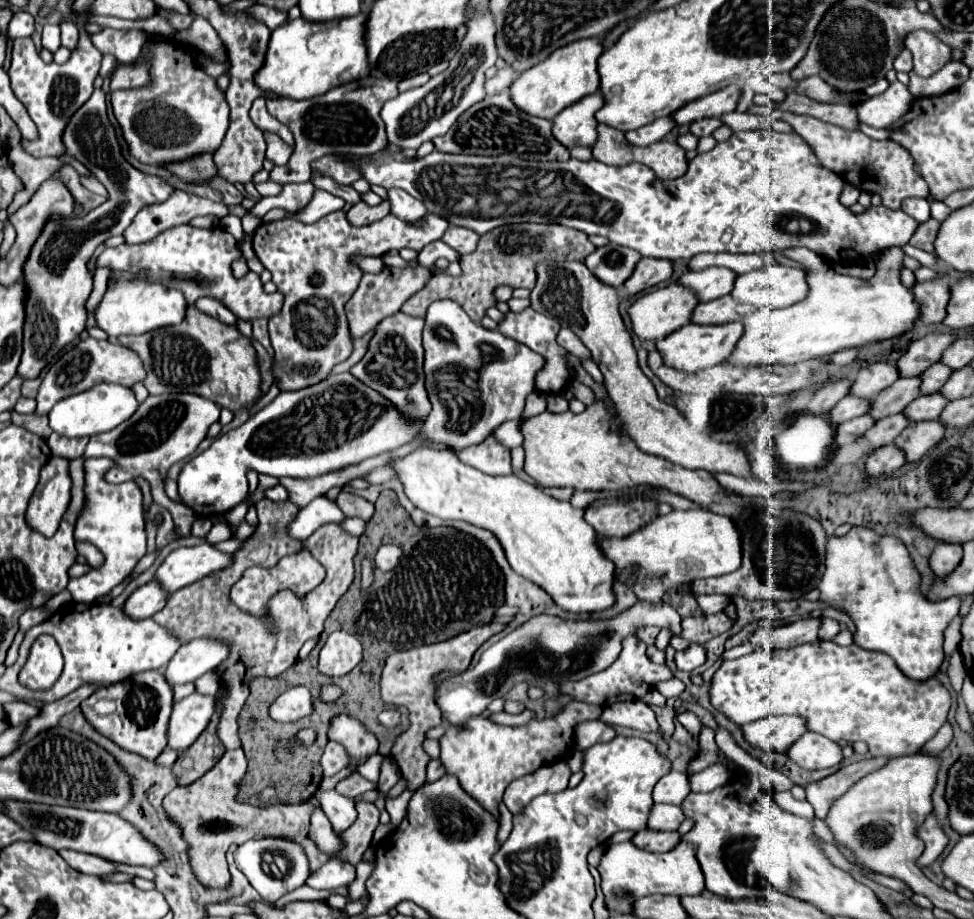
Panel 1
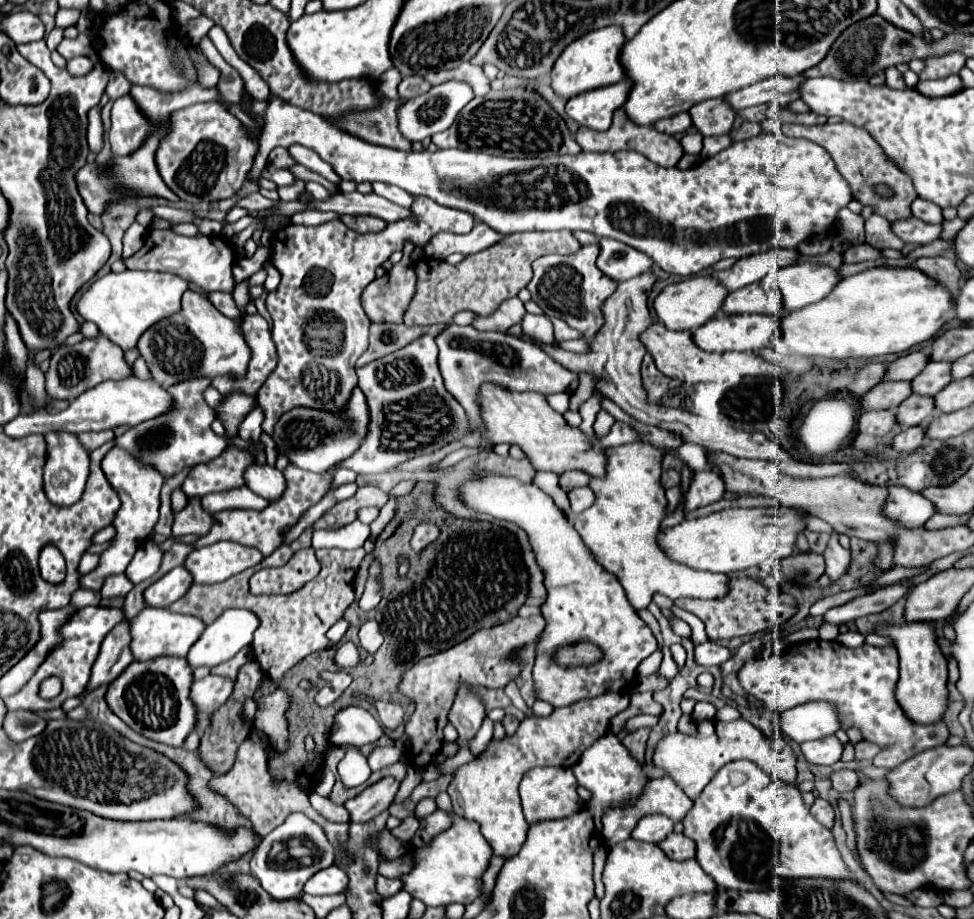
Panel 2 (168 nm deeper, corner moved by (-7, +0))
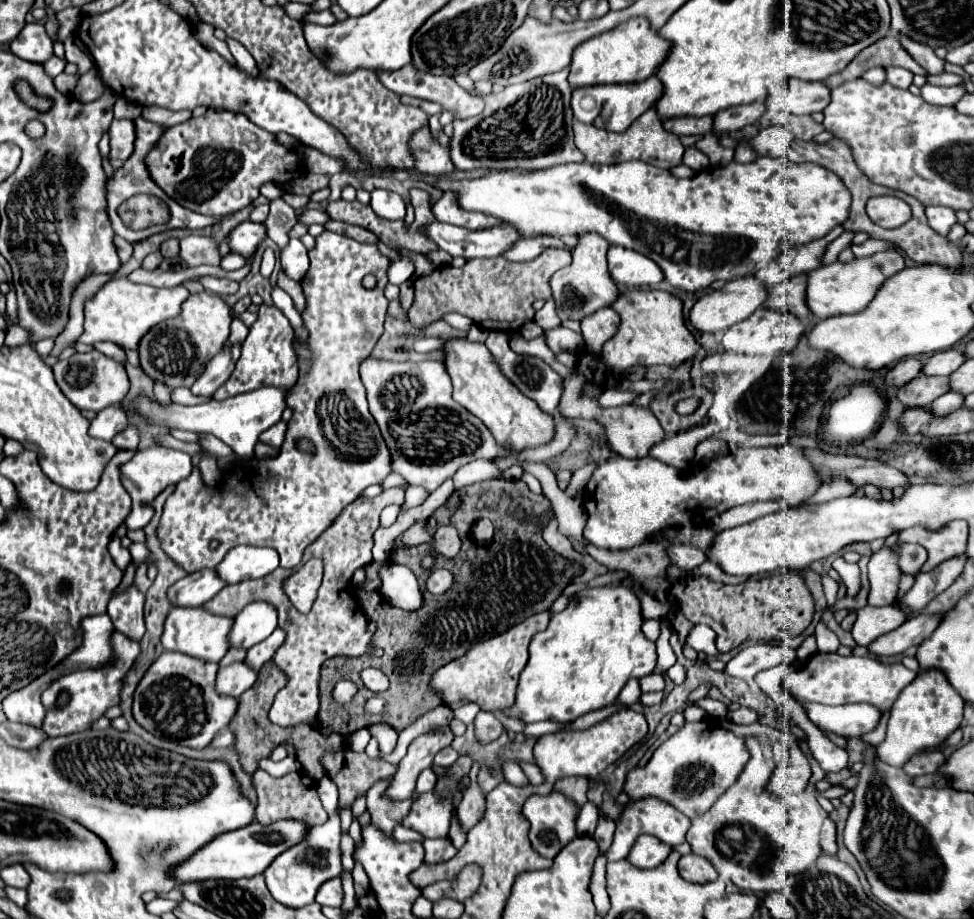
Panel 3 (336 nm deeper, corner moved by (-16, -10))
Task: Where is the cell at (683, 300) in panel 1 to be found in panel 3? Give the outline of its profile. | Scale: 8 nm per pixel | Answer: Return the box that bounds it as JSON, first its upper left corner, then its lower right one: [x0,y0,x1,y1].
[690,277,766,333]

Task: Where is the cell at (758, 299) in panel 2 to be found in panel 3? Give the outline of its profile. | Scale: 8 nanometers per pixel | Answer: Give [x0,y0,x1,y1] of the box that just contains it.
[764,275,810,319]

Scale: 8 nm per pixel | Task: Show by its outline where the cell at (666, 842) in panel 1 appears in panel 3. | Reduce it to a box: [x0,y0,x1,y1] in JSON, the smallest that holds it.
[678,853,718,883]

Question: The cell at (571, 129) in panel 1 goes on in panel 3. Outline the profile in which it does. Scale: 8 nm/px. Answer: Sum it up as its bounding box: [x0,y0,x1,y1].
[572,77,662,133]

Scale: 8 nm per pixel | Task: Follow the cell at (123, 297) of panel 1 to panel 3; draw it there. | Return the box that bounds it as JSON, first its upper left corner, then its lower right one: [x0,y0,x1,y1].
[80,279,188,351]

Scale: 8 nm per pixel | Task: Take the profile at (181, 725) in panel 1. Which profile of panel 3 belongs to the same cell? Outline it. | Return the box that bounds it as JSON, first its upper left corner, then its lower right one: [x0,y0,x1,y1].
[216,661,258,699]

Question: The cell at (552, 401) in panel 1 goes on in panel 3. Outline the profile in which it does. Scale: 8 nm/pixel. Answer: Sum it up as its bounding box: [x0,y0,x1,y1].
[602,289,708,377]

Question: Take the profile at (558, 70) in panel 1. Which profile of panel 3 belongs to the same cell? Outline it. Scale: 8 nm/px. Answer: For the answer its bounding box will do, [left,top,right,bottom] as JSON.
[568,19,668,89]

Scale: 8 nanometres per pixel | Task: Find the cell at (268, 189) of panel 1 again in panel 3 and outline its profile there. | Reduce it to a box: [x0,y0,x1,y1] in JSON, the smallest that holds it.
[266,199,296,249]

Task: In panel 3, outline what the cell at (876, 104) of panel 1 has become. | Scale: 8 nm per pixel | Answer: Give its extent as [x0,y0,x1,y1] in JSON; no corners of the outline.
[886,67,912,89]

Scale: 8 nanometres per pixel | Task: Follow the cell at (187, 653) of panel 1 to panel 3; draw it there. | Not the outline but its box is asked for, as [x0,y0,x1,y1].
[228,603,278,649]

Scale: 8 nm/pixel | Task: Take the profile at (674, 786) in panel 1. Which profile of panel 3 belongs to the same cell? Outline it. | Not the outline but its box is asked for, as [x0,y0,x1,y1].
[608,797,690,861]

